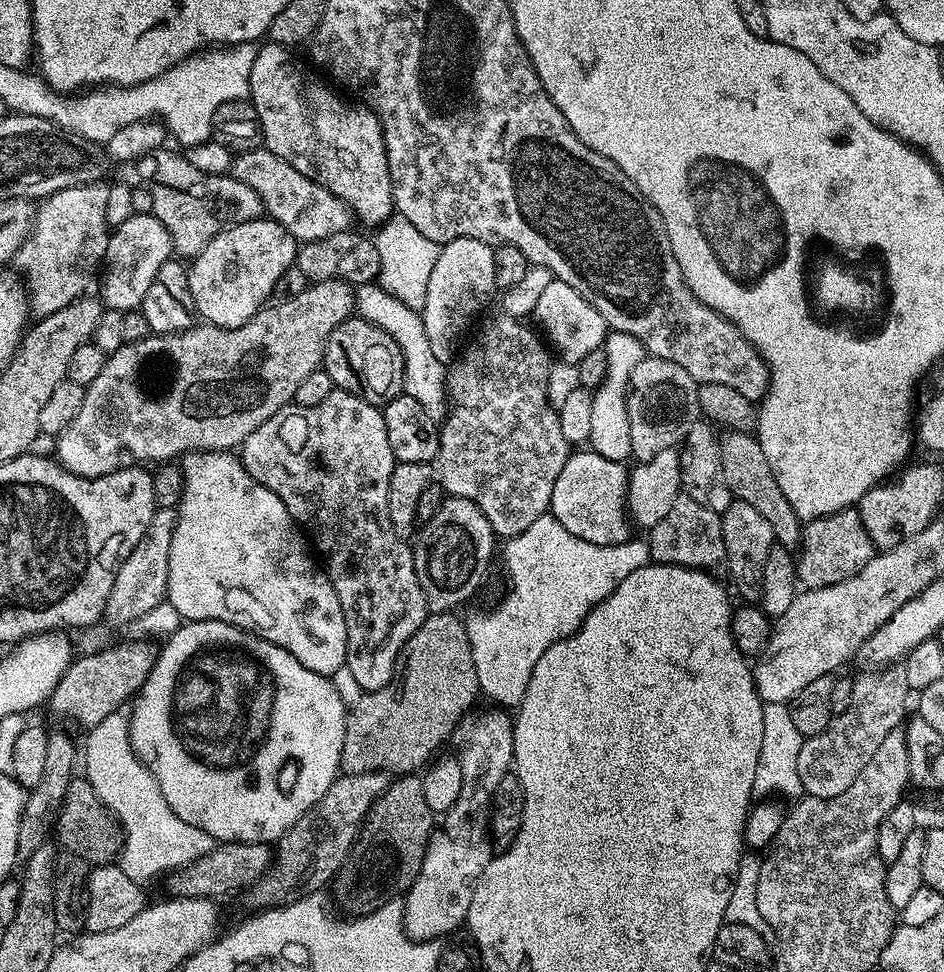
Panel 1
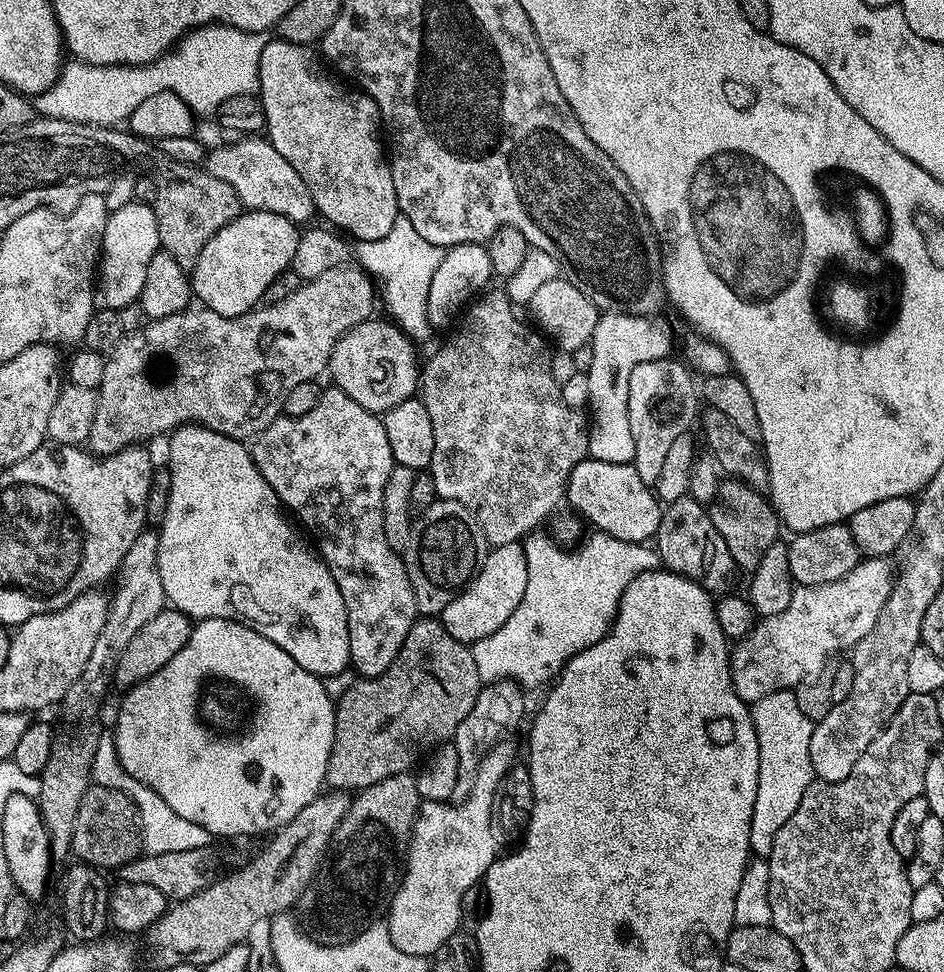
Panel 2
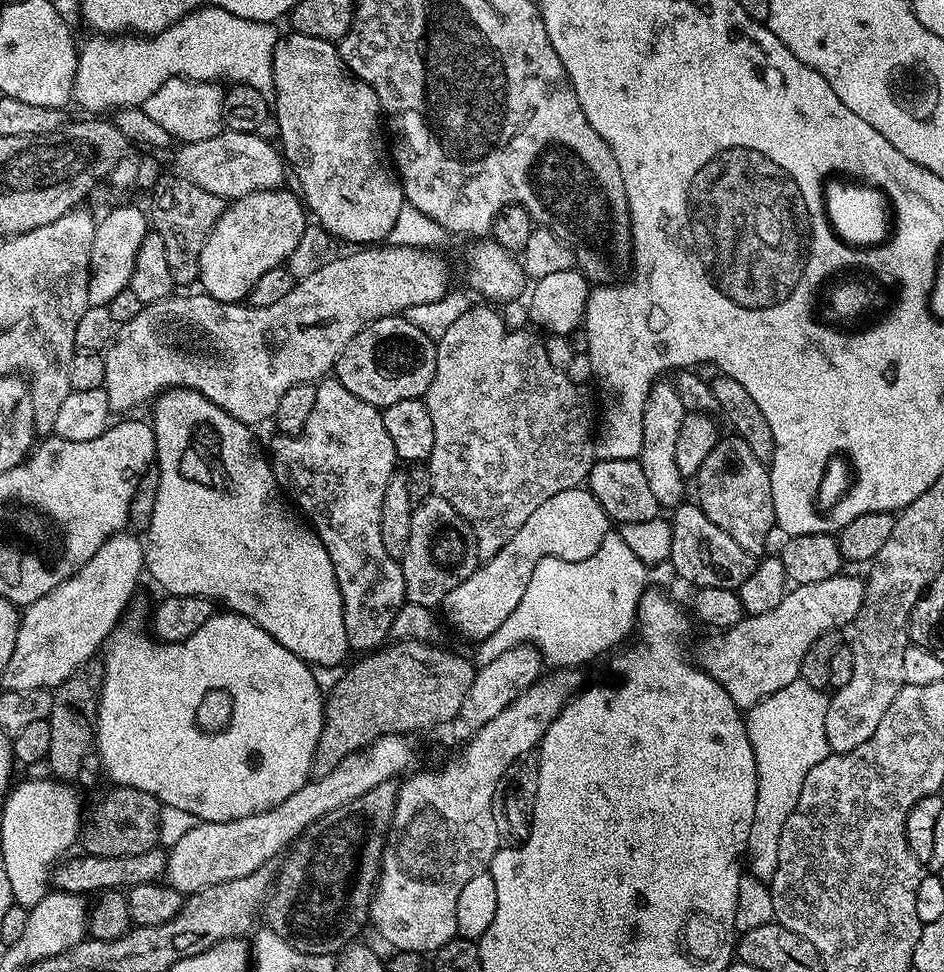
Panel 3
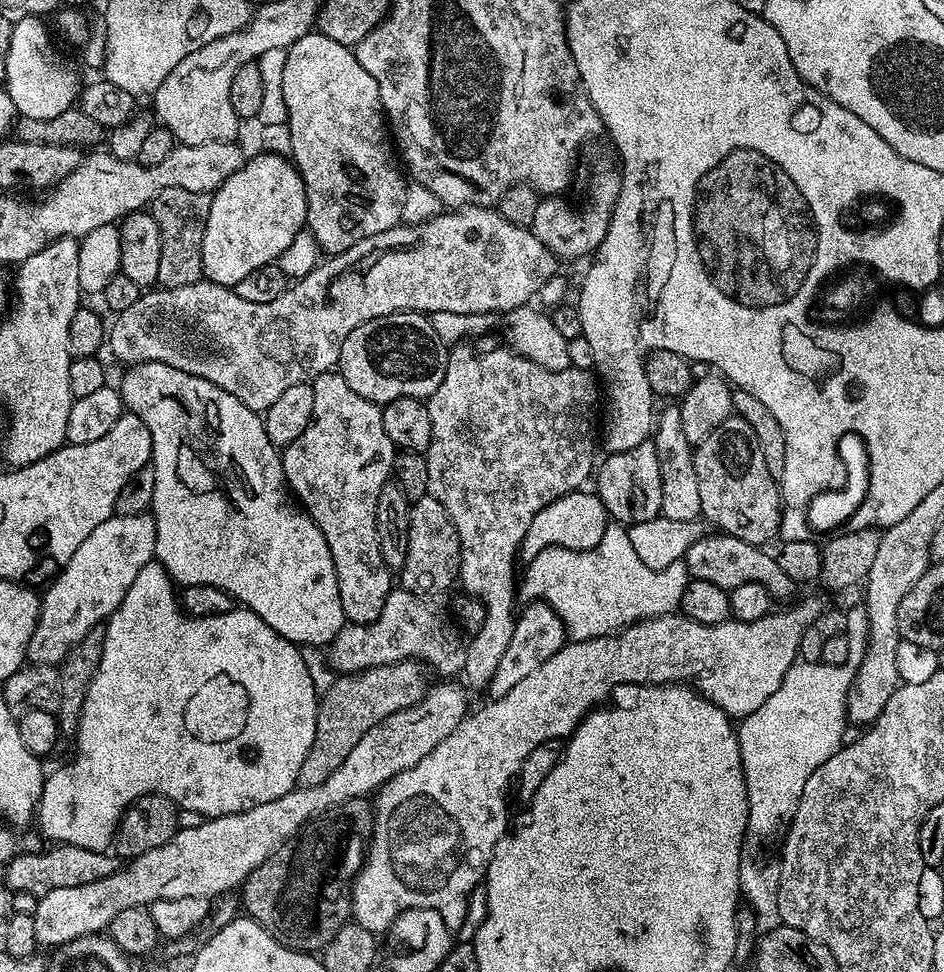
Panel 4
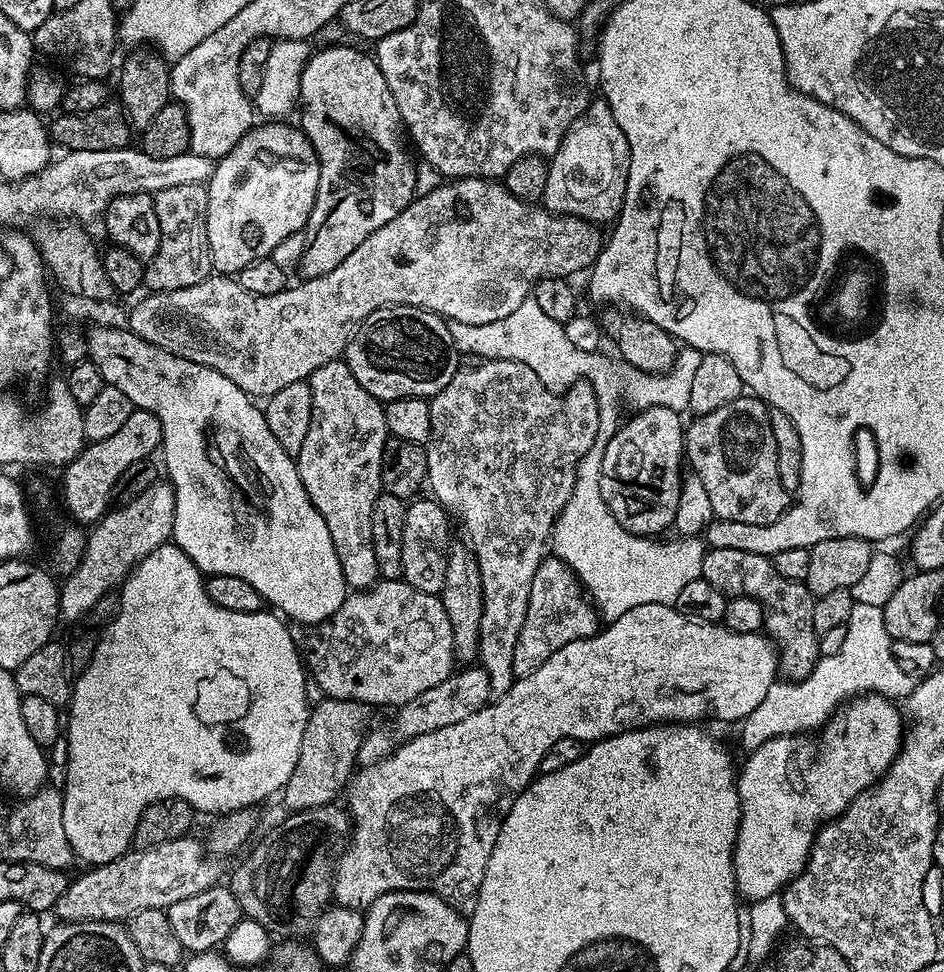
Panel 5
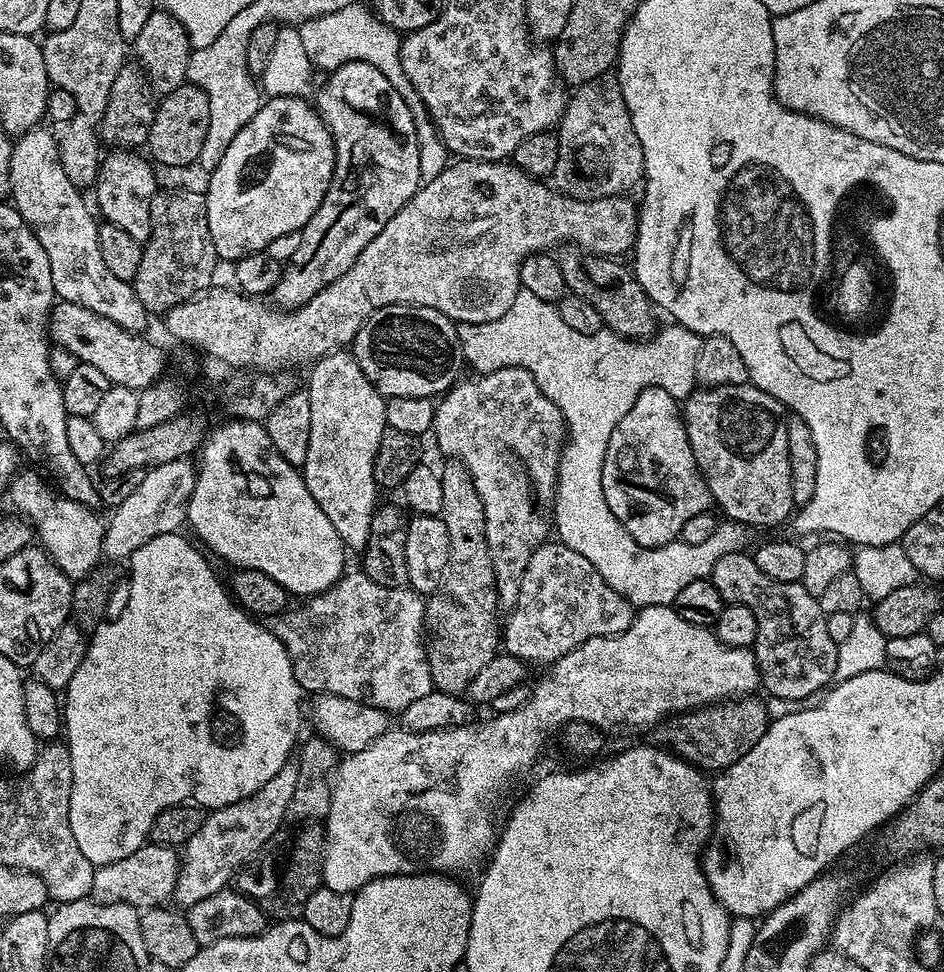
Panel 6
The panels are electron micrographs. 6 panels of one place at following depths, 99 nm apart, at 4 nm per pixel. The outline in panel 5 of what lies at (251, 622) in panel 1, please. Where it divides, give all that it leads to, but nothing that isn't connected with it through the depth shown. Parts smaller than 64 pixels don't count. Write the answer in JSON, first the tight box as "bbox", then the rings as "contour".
{"bbox":[87,327,350,626],"contour":[[[89,327],[87,334],[88,359],[98,366],[105,385],[109,388],[122,390],[122,394],[126,394],[126,398],[130,398],[133,409],[154,414],[162,426],[164,468],[168,471],[167,483],[171,484],[174,490],[174,510],[176,511],[171,543],[178,545],[186,554],[186,558],[190,558],[190,562],[194,562],[194,566],[198,566],[198,570],[205,577],[230,574],[233,578],[244,578],[246,582],[250,582],[250,586],[254,586],[254,590],[258,590],[258,594],[262,594],[265,605],[271,606],[281,617],[287,618],[289,621],[297,620],[300,624],[315,626],[332,617],[338,610],[338,606],[342,606],[344,599],[349,596],[350,589],[346,578],[342,578],[342,565],[338,563],[338,554],[334,551],[334,541],[330,539],[330,529],[326,527],[326,521],[322,518],[322,514],[318,514],[314,502],[310,502],[310,494],[306,494],[306,486],[302,486],[302,478],[296,469],[294,457],[286,454],[286,450],[282,450],[282,445],[274,438],[270,426],[266,426],[263,407],[248,393],[243,392],[238,386],[234,386],[234,382],[230,382],[230,378],[226,378],[226,374],[218,374],[218,370],[210,370],[210,366],[202,366],[198,362],[178,358],[178,354],[167,352],[146,342],[127,327]]]}

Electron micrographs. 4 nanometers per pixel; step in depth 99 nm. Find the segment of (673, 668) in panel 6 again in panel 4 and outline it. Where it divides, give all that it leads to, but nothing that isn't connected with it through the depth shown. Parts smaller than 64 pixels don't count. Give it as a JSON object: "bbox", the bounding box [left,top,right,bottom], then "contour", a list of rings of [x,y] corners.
{"bbox":[351,600,822,934],"contour":[[[804,600],[801,604],[794,605],[789,612],[773,610],[768,613],[766,618],[758,618],[758,622],[738,622],[730,619],[718,626],[706,626],[702,622],[694,622],[689,616],[683,614],[655,616],[649,620],[640,620],[637,624],[629,624],[627,628],[621,628],[611,636],[593,640],[572,640],[565,643],[564,647],[559,648],[553,656],[546,658],[546,662],[542,662],[542,666],[538,666],[538,670],[534,670],[534,674],[522,678],[522,682],[518,682],[518,686],[514,686],[514,690],[489,699],[487,701],[489,704],[482,705],[477,712],[476,709],[469,711],[468,715],[464,717],[464,721],[458,726],[458,730],[454,730],[454,734],[450,734],[450,738],[442,738],[442,742],[438,742],[438,746],[434,746],[434,750],[430,750],[430,754],[426,754],[426,758],[422,758],[422,762],[414,762],[414,766],[410,766],[410,770],[402,770],[402,774],[394,774],[394,778],[390,778],[378,789],[374,796],[372,809],[372,839],[368,842],[364,865],[360,867],[356,881],[352,884],[351,919],[366,930],[384,934],[394,922],[394,918],[398,918],[398,914],[415,908],[433,908],[438,914],[442,914],[442,922],[446,922],[448,928],[459,930],[468,916],[468,899],[471,898],[472,891],[479,884],[481,887],[482,881],[485,879],[488,863],[494,854],[494,846],[498,846],[500,839],[509,831],[508,804],[504,801],[504,795],[507,792],[509,795],[516,775],[520,773],[522,762],[526,762],[526,754],[530,754],[530,750],[543,744],[563,741],[571,736],[585,716],[601,702],[607,701],[616,688],[623,684],[691,686],[704,699],[709,700],[713,708],[722,709],[730,718],[743,718],[754,714],[754,710],[758,710],[758,706],[762,706],[762,702],[766,702],[766,698],[770,698],[770,694],[774,694],[774,690],[778,690],[778,686],[782,686],[782,678],[786,678],[786,670],[790,670],[790,666],[797,663],[802,634],[806,630],[806,626],[810,626],[810,622],[814,622],[814,618],[820,616],[821,611],[822,605],[818,601]]]}

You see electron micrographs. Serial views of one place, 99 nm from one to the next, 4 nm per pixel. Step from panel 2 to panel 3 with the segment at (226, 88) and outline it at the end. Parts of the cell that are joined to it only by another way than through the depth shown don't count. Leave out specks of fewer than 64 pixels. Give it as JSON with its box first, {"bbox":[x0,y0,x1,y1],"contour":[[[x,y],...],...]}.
{"bbox":[71,8,278,114],"contour":[[[197,8],[195,12],[186,14],[178,22],[174,22],[165,32],[157,32],[155,36],[141,38],[136,34],[96,34],[91,38],[92,41],[88,45],[81,47],[78,52],[78,59],[76,61],[76,81],[73,84],[73,92],[71,99],[74,104],[80,108],[85,108],[85,113],[88,114],[104,114],[107,108],[111,110],[119,110],[122,108],[135,108],[143,105],[146,98],[150,98],[150,94],[154,94],[154,90],[158,90],[158,86],[162,86],[162,82],[166,82],[175,76],[185,76],[187,80],[206,80],[209,82],[235,82],[238,84],[249,84],[254,86],[254,90],[258,90],[258,94],[272,98],[275,97],[276,91],[274,90],[274,78],[272,77],[272,55],[274,54],[274,46],[278,39],[278,31],[276,32],[277,25],[275,23],[263,24],[262,22],[254,22],[246,18],[238,18],[238,14],[230,14],[221,8]]]}

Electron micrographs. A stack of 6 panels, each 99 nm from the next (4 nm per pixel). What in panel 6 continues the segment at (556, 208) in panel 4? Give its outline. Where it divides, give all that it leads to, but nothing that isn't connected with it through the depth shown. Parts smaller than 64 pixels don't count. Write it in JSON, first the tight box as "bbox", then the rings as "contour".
{"bbox":[550,78,642,200],"contour":[[[601,78],[579,85],[568,97],[558,135],[558,166],[550,177],[557,192],[575,200],[601,200],[631,193],[631,188],[641,183],[642,146],[615,79]]]}

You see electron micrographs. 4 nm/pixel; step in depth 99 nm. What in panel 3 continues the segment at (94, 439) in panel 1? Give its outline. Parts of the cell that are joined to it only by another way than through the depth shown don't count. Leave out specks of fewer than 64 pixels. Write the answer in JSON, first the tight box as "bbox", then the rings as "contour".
{"bbox":[103,246,449,426],"contour":[[[360,246],[349,256],[337,255],[322,270],[297,282],[294,290],[274,302],[274,306],[250,308],[244,302],[227,304],[207,294],[199,295],[167,296],[165,300],[146,304],[137,317],[119,325],[112,343],[103,353],[106,366],[103,389],[110,398],[113,413],[131,413],[128,412],[131,408],[155,401],[161,392],[170,388],[189,388],[210,398],[214,406],[226,410],[238,422],[257,426],[263,420],[271,421],[278,410],[278,398],[290,386],[311,384],[327,377],[354,334],[370,326],[370,322],[445,299],[449,295],[448,264],[436,250],[424,246]]]}

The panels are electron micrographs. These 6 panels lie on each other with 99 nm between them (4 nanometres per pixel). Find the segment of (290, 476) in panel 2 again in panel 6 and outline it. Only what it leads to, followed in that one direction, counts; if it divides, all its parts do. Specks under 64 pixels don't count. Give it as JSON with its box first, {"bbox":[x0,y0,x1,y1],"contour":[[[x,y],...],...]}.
{"bbox":[302,350,386,553],"contour":[[[341,350],[322,356],[311,365],[306,391],[310,398],[310,446],[302,475],[306,490],[330,518],[338,538],[349,553],[363,553],[370,538],[370,522],[378,507],[374,482],[374,454],[386,431],[385,397],[362,374],[351,351]]]}

